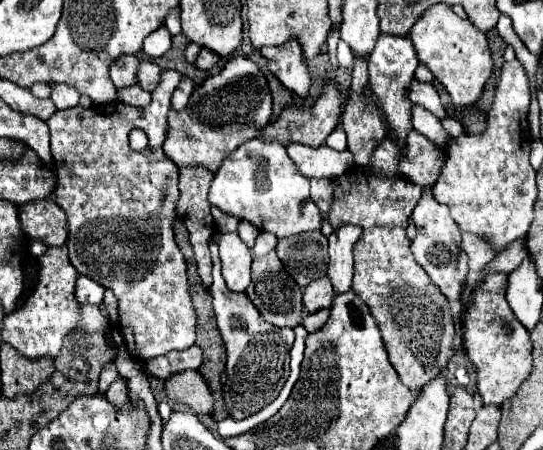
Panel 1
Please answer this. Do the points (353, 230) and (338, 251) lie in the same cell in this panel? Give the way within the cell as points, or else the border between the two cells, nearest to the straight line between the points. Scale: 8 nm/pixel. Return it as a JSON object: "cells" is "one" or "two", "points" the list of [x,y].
{"cells":"one","points":[[344,241]]}

